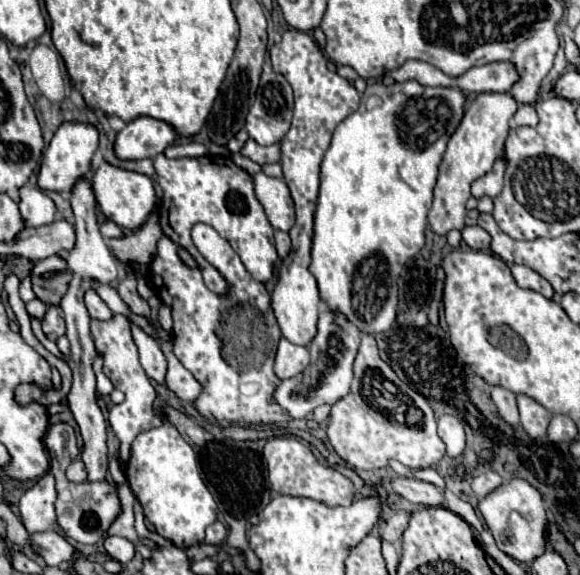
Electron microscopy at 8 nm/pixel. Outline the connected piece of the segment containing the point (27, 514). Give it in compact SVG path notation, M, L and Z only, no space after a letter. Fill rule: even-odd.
M51 472L23 492L19 500L19 518L29 534L55 528L55 496L55 478Z

